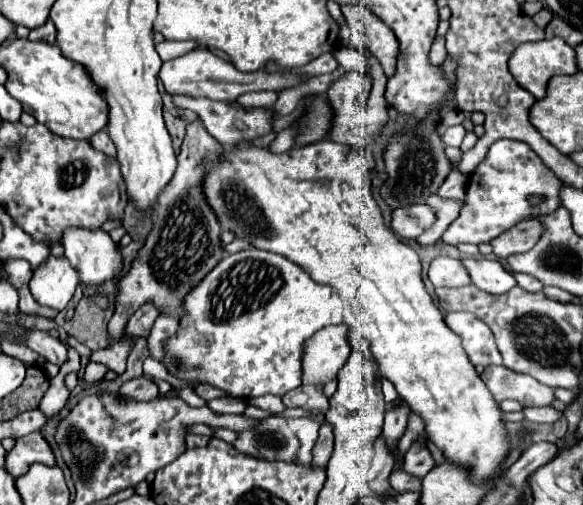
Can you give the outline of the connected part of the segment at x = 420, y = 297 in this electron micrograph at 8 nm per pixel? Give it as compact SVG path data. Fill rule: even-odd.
M320 140L284 154L270 154L266 148L252 148L244 142L236 148L226 148L220 164L208 164L204 194L222 228L232 230L238 238L252 242L256 248L288 256L300 264L312 280L332 286L344 304L352 306L356 326L370 342L382 376L396 386L398 396L422 418L428 440L440 448L450 464L460 464L460 468L468 470L472 484L496 488L506 474L504 462L512 452L502 408L468 360L460 338L444 324L440 310L426 292L420 278L418 254L386 228L380 208L372 198L370 166L362 150L350 144Z

